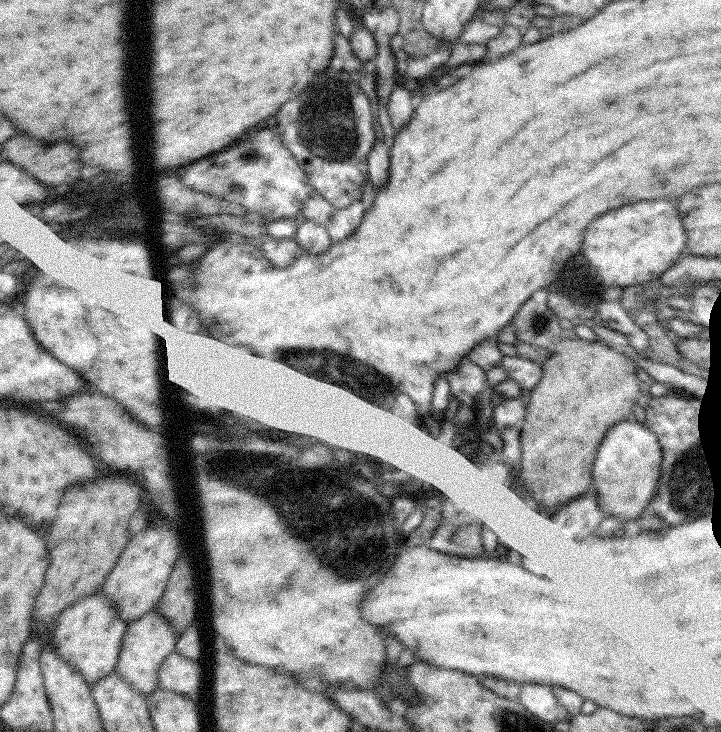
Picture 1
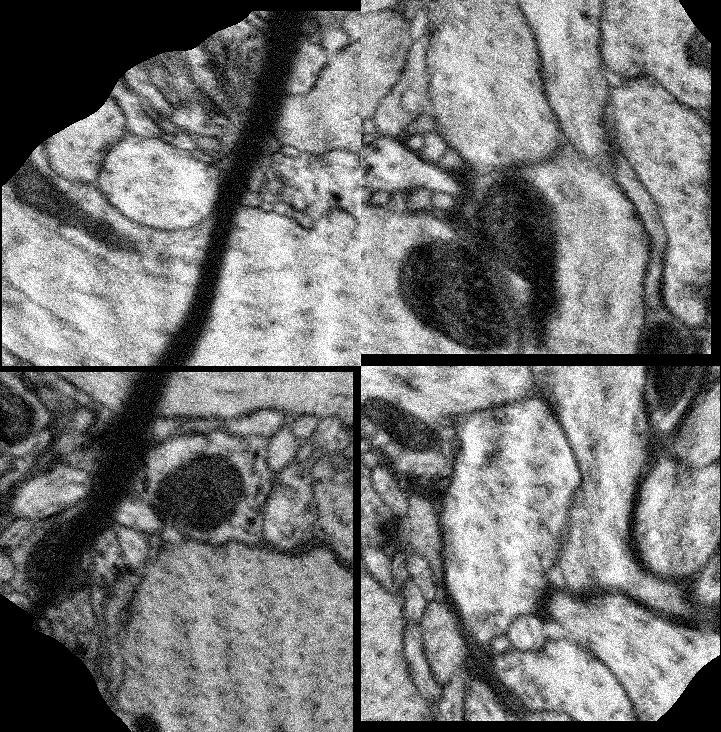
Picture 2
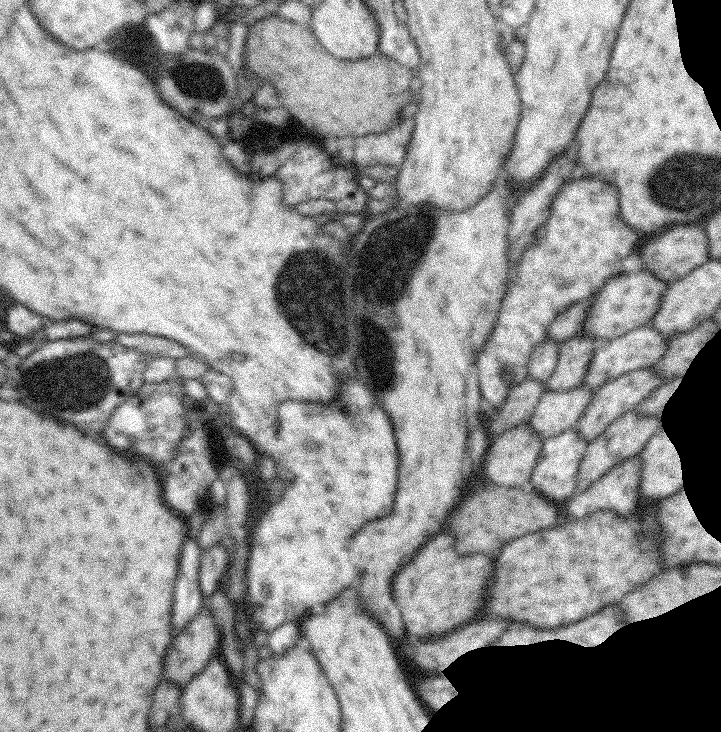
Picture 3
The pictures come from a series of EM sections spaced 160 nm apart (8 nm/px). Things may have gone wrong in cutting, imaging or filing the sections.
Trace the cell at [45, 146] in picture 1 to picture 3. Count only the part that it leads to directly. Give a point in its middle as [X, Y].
[192, 651]

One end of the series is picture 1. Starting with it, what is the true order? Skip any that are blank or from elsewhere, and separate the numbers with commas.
1, 3, 2

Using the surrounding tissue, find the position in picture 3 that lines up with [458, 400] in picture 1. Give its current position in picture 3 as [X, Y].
[293, 185]

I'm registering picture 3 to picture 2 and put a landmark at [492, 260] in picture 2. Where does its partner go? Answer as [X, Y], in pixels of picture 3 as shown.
[367, 288]

